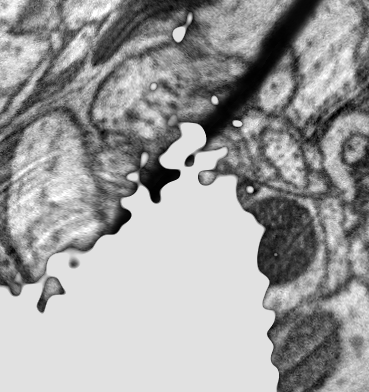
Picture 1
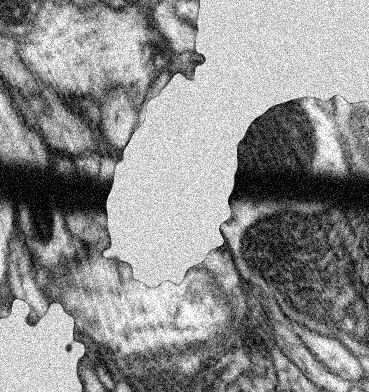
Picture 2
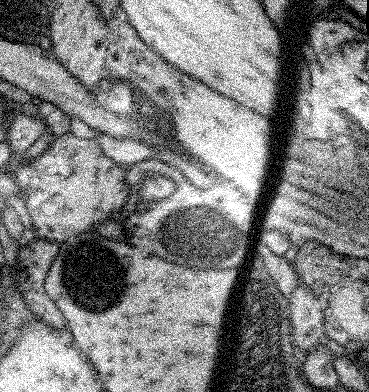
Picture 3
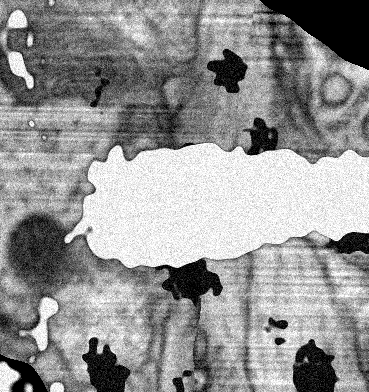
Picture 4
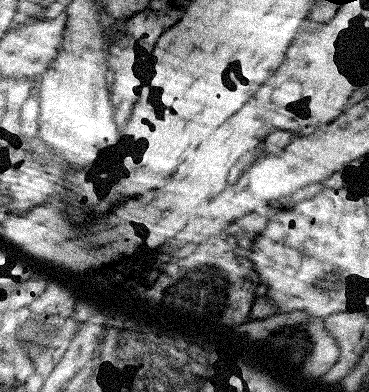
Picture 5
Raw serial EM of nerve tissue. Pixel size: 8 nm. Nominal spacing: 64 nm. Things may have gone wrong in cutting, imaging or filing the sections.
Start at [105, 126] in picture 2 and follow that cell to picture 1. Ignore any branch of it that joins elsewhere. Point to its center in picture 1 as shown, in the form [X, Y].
[275, 88]

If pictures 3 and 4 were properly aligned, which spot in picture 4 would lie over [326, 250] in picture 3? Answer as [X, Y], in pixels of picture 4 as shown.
[192, 39]

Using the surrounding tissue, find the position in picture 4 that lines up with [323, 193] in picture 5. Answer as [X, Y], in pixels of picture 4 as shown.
[149, 350]

